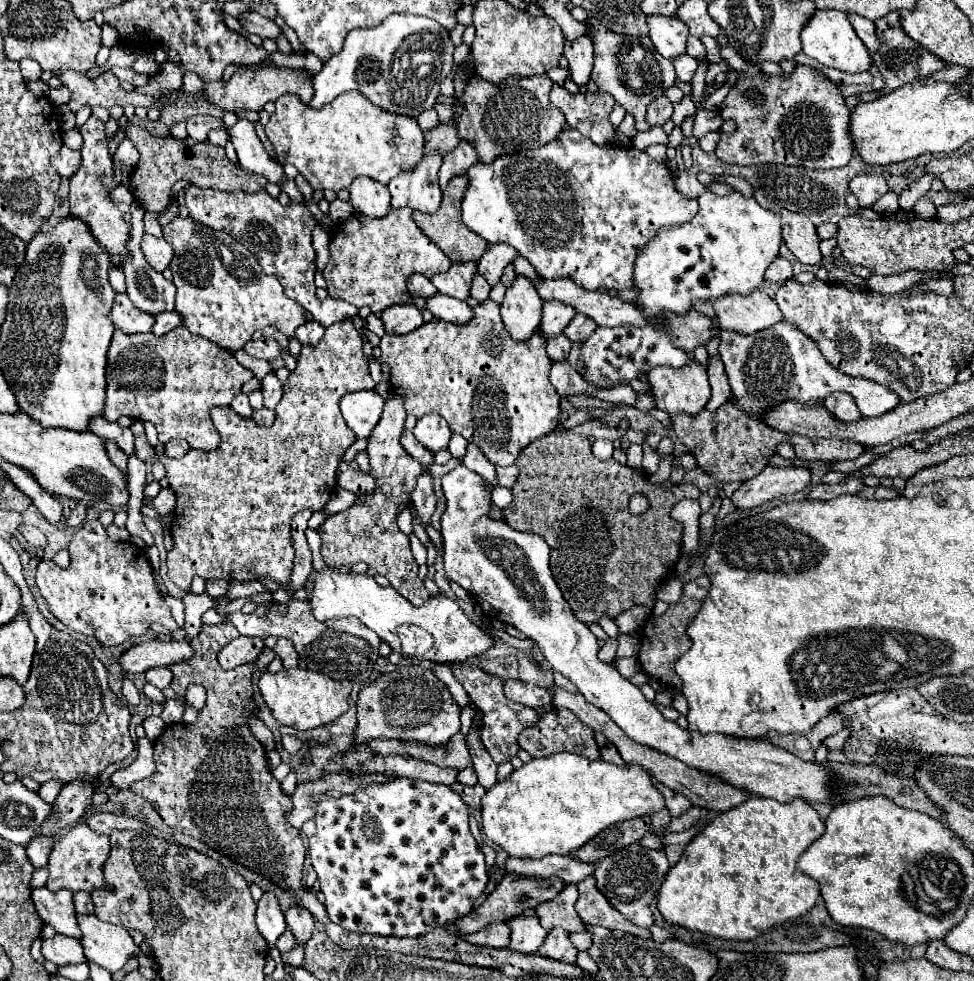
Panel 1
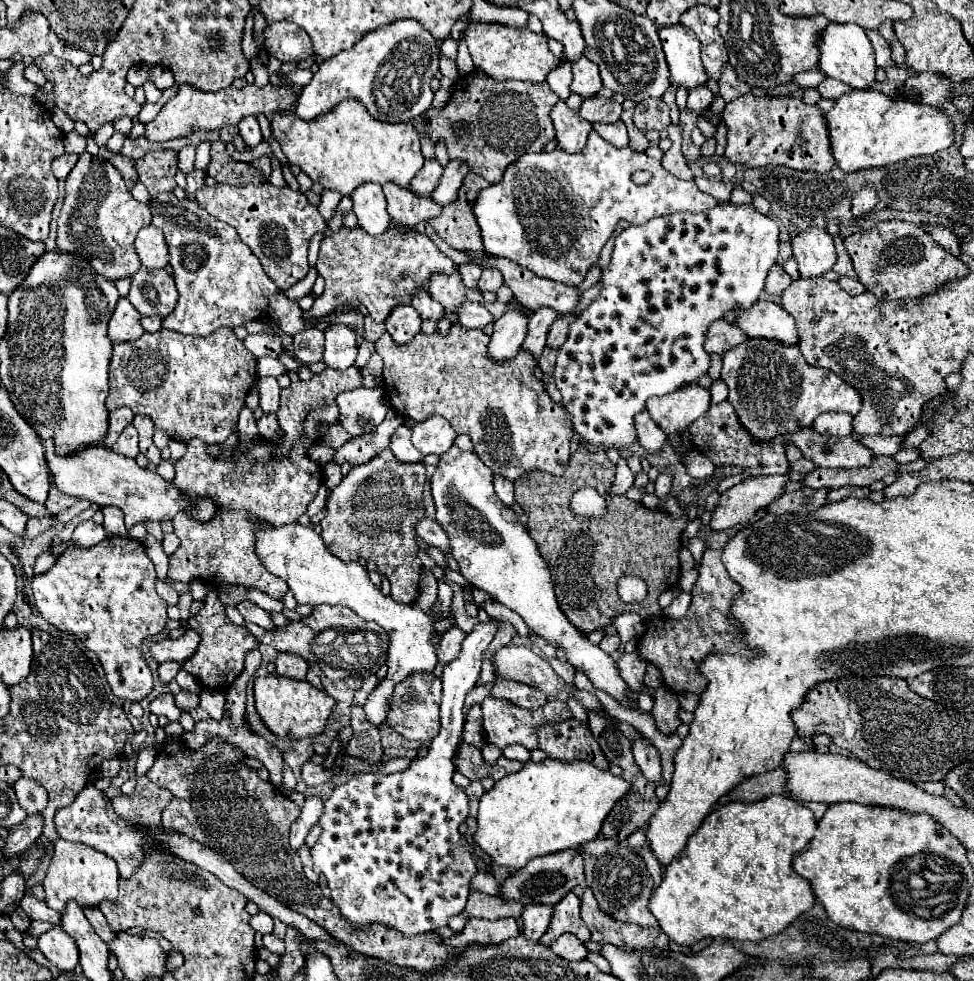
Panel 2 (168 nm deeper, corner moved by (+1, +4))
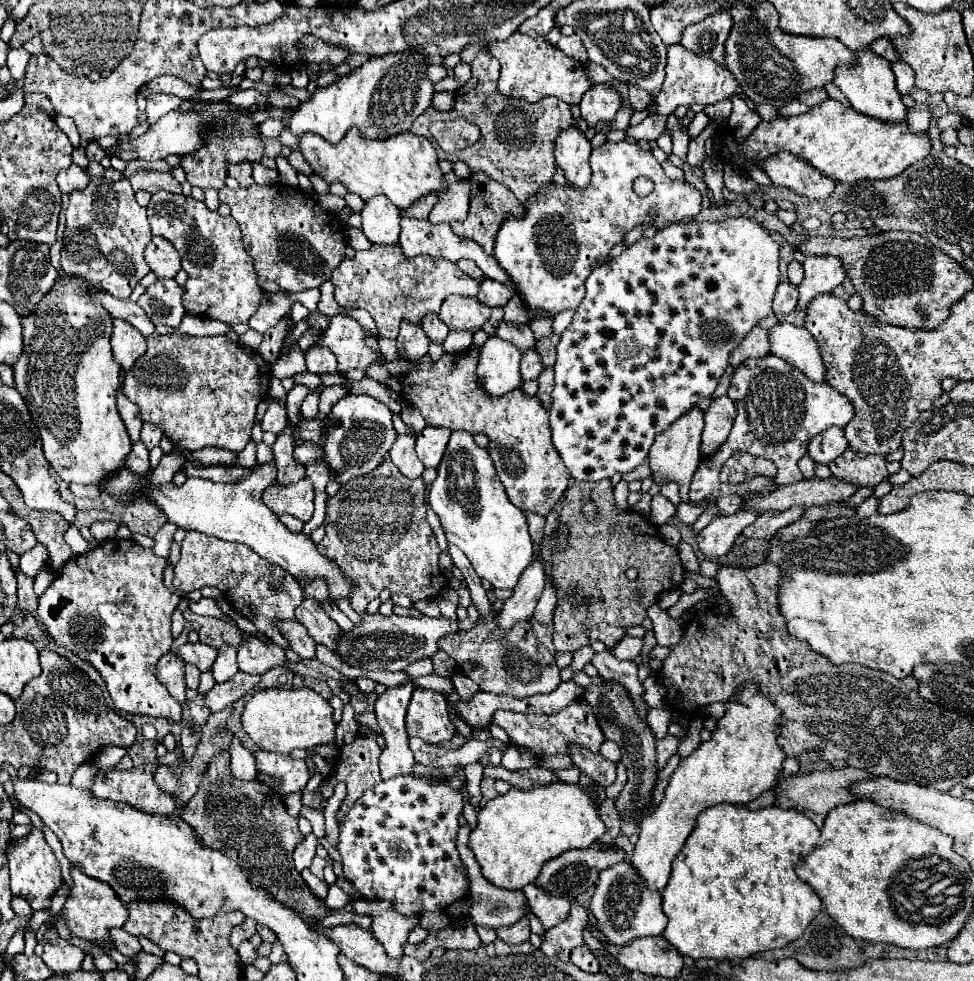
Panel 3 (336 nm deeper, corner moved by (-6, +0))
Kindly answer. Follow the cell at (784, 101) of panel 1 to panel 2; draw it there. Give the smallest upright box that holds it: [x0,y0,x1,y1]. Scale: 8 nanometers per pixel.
[722,92,834,172]

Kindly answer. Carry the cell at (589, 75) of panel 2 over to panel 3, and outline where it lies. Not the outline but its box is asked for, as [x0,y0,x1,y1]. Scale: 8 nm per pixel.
[581,84,619,126]

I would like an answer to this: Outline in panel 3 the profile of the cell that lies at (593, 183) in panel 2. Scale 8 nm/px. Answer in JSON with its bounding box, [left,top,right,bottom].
[495,140,701,316]

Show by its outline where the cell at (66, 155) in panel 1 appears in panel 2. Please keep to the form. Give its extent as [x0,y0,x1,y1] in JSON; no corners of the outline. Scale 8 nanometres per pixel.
[52,154,78,180]

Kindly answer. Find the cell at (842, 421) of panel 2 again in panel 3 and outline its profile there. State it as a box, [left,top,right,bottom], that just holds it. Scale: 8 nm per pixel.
[809,428,847,464]

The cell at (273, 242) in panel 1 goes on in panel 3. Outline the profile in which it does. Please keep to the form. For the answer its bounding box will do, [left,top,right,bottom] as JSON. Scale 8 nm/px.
[219,184,347,292]

